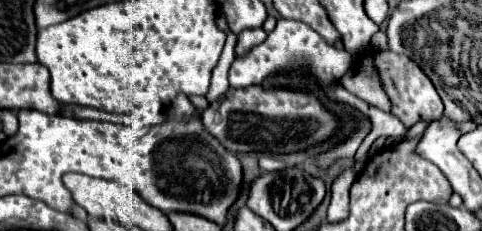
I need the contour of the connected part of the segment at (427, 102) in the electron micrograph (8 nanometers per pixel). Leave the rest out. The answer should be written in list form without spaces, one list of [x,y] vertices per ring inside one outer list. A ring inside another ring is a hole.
[[[372,50],[370,54],[372,54],[374,66],[378,70],[378,78],[384,86],[384,92],[388,94],[388,98],[392,102],[390,112],[394,116],[398,116],[406,128],[412,128],[420,120],[438,120],[442,116],[442,112],[444,112],[442,100],[440,100],[434,84],[430,82],[430,78],[422,72],[422,68],[416,62],[412,62],[404,54],[396,54],[390,50]]]

